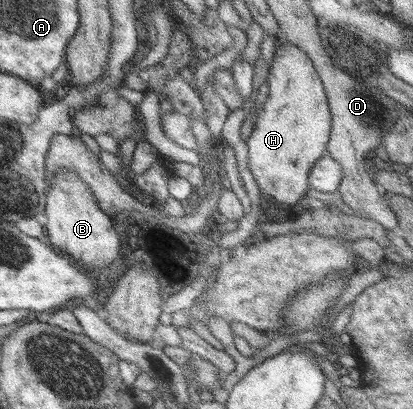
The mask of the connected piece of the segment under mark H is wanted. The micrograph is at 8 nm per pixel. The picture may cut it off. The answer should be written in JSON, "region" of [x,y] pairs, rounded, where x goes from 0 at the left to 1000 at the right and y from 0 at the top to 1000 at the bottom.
{"region":[[[673,100],[663,108],[663,144],[654,154],[644,200],[649,203],[646,237],[632,242],[634,264],[622,274],[610,303],[610,323],[593,350],[598,408],[627,467],[639,474],[646,499],[688,513],[731,487],[731,477],[741,469],[751,408],[789,377],[787,357],[794,345],[801,284],[777,196],[768,191],[755,152],[717,115]]]}

